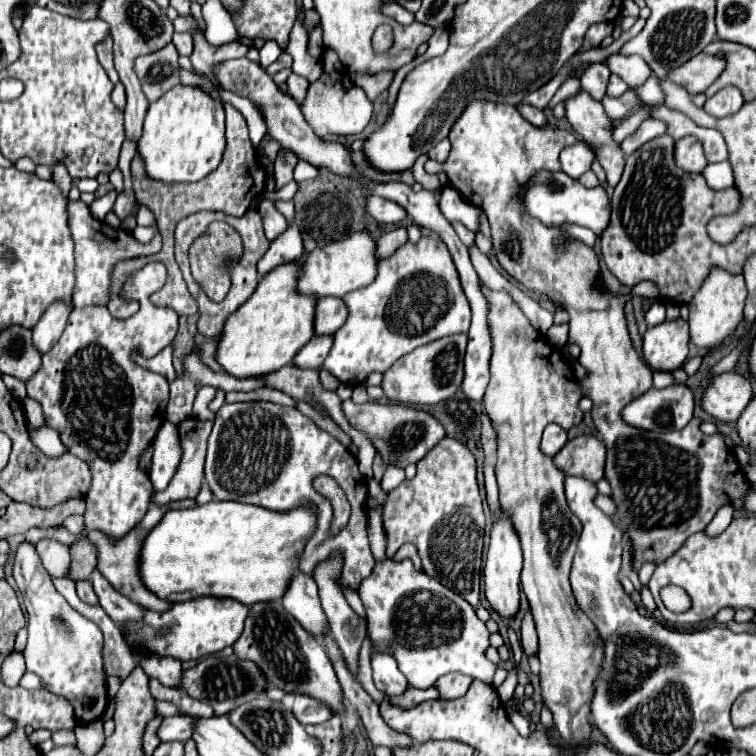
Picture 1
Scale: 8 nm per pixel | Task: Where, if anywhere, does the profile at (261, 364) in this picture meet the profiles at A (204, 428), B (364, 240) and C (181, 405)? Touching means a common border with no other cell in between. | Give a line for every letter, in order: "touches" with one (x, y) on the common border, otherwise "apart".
A: apart
B: touches (296, 284)
C: touches (239, 379)

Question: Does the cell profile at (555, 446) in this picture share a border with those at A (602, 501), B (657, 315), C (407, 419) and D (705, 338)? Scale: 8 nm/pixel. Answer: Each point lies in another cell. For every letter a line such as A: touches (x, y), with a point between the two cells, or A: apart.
A: apart
B: apart
C: apart
D: apart

